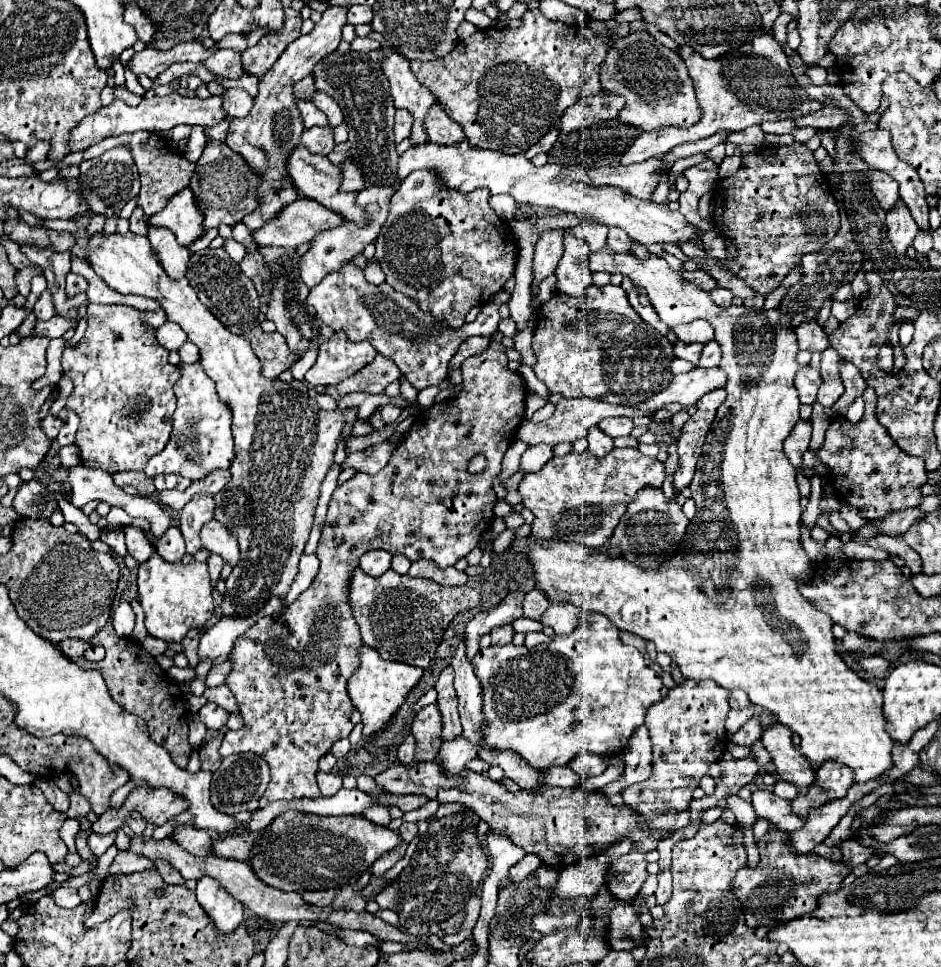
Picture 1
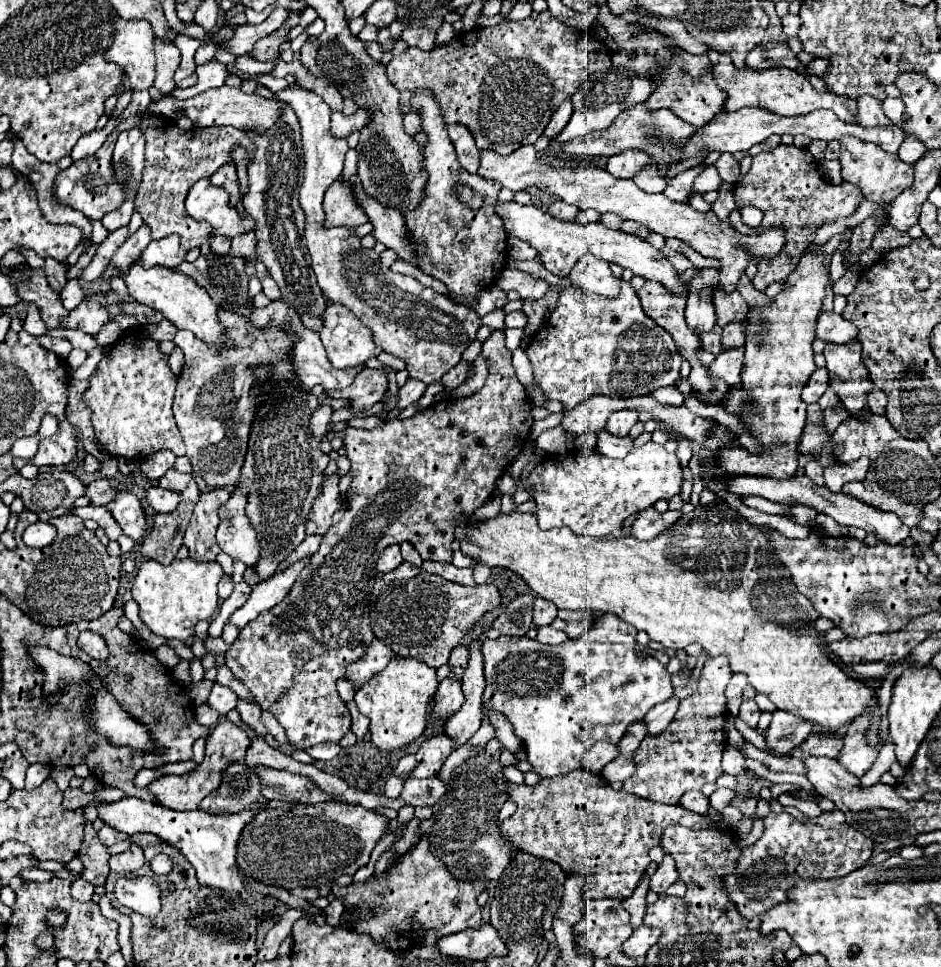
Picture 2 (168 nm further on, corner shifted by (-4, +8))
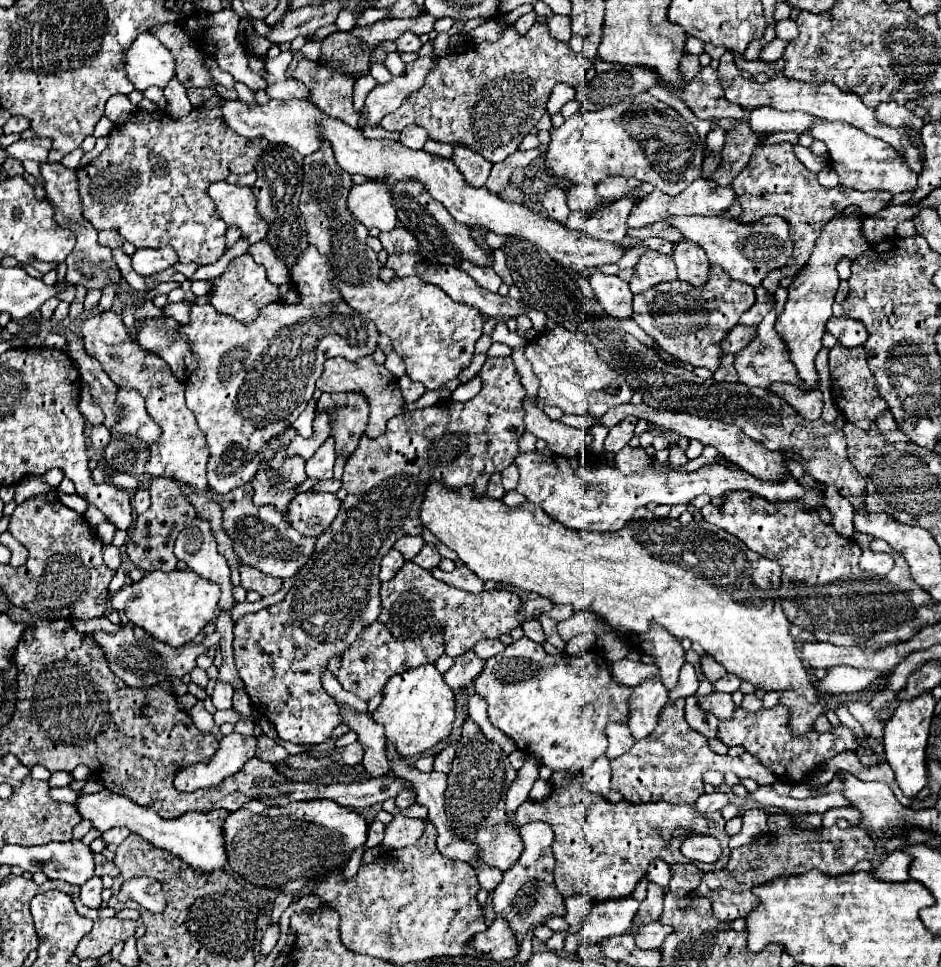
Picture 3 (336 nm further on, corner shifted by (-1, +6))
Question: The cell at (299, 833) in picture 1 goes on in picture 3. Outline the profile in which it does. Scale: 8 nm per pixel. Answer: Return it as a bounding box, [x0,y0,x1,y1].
[225,801,369,893]

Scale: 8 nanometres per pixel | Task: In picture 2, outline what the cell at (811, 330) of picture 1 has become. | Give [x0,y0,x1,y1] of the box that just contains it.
[816,311,858,343]

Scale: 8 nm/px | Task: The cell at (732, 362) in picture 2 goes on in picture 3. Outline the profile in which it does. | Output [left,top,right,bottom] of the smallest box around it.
[733,307,797,387]

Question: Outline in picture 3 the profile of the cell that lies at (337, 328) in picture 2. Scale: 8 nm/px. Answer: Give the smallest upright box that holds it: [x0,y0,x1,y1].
[179,301,379,493]

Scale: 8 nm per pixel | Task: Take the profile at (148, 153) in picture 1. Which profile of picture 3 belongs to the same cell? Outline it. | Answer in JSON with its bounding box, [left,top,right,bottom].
[77,95,267,265]

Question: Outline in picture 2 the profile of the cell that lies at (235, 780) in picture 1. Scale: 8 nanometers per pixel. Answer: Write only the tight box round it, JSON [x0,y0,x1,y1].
[200,765,266,815]

